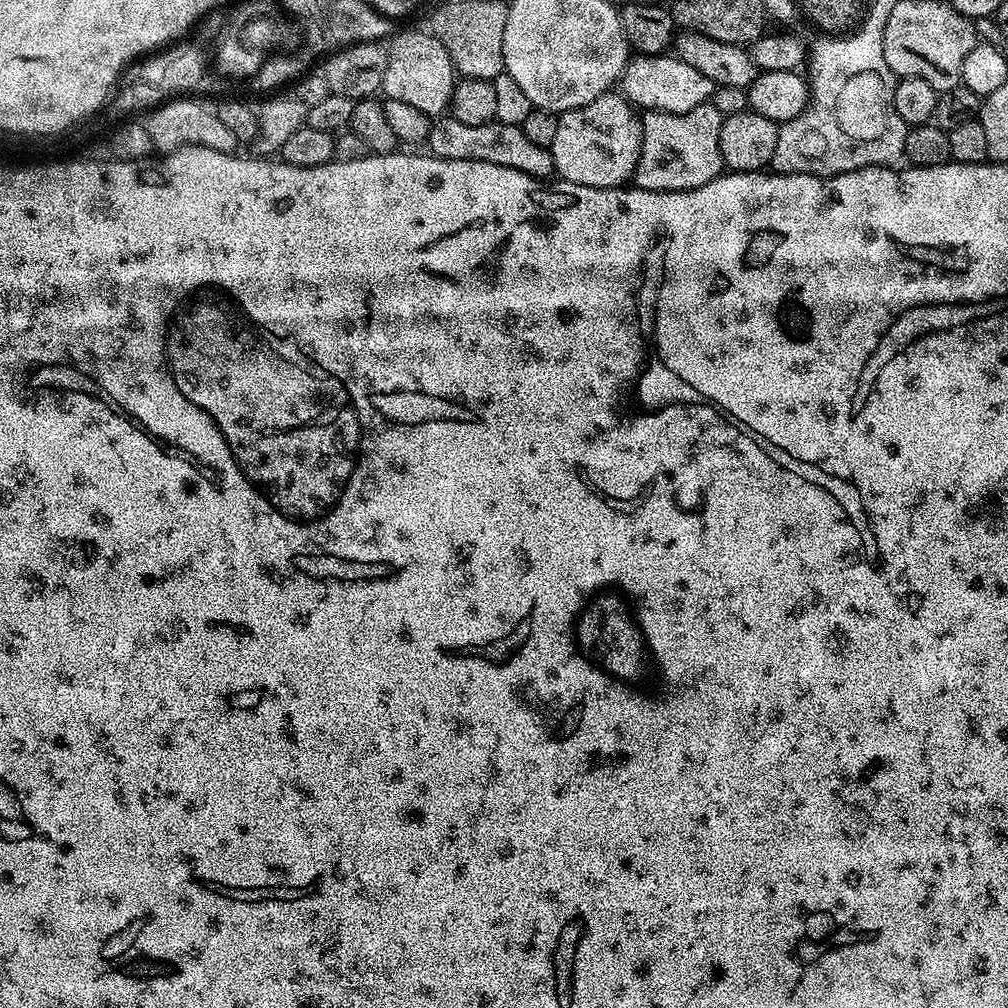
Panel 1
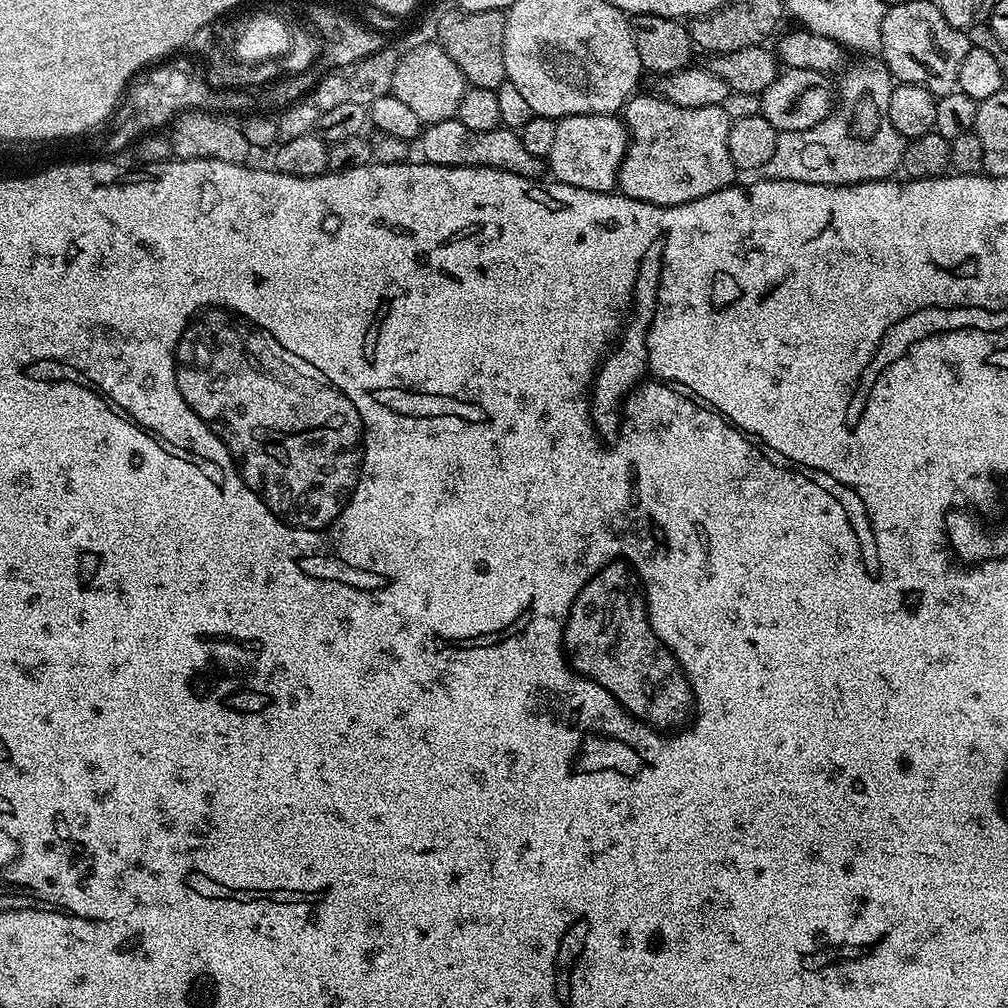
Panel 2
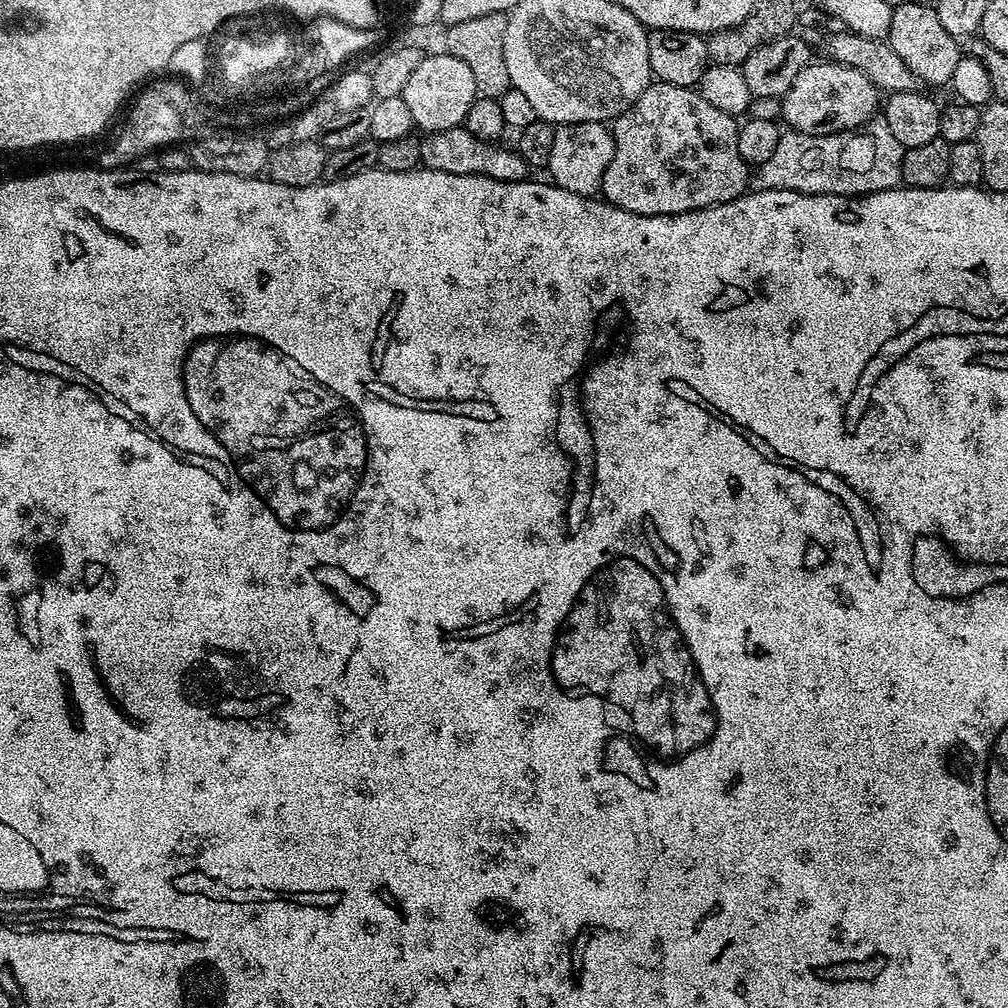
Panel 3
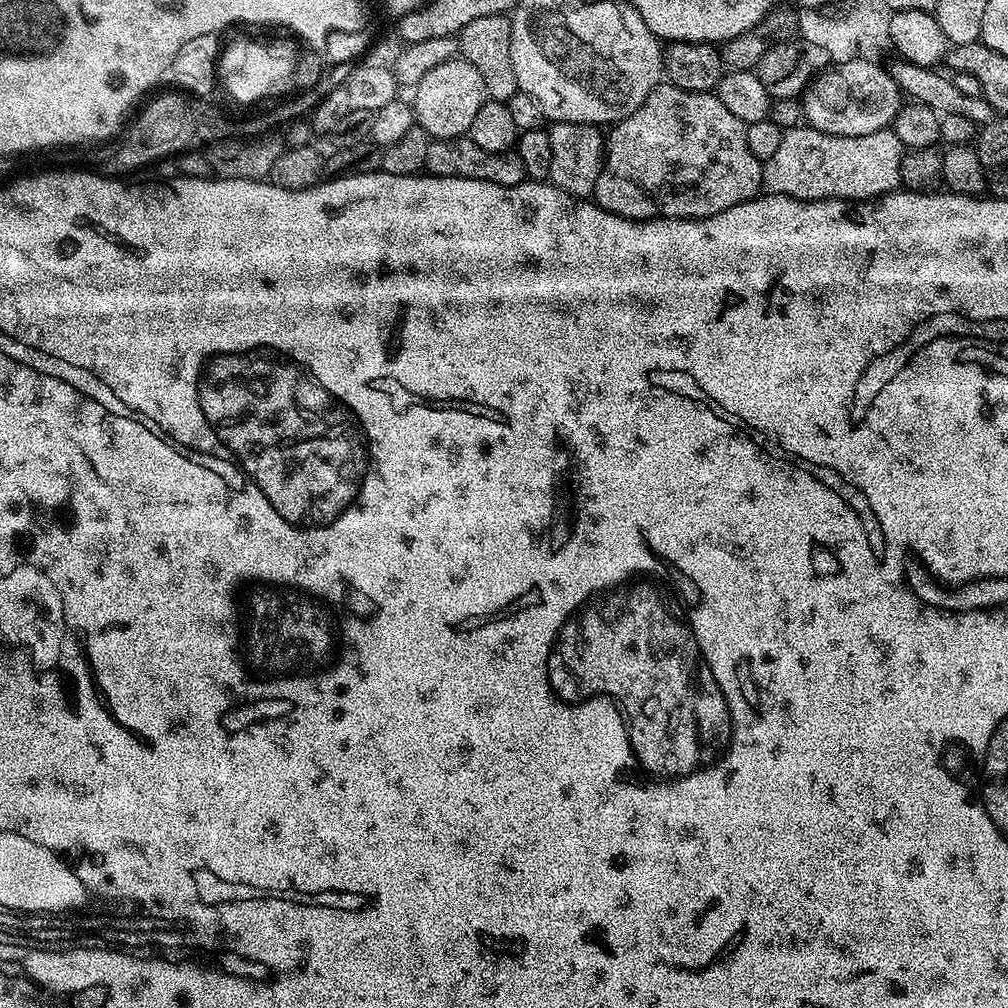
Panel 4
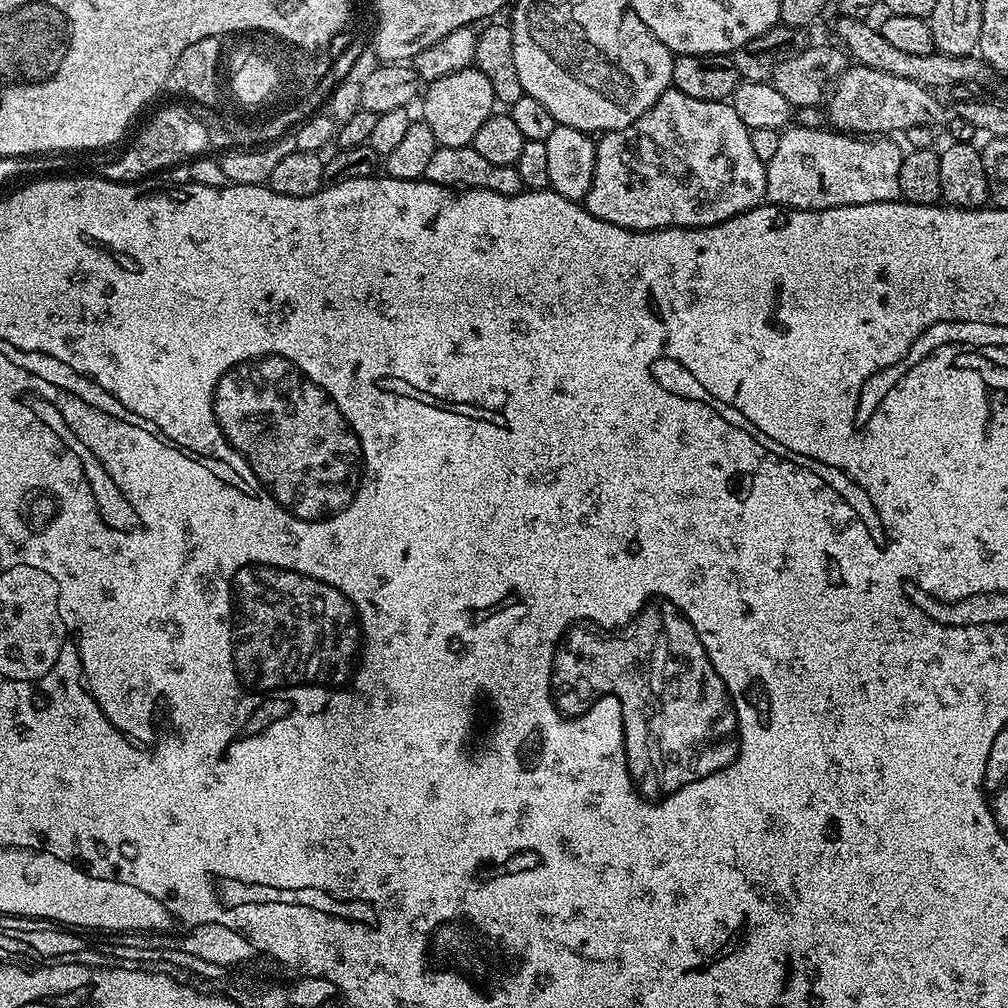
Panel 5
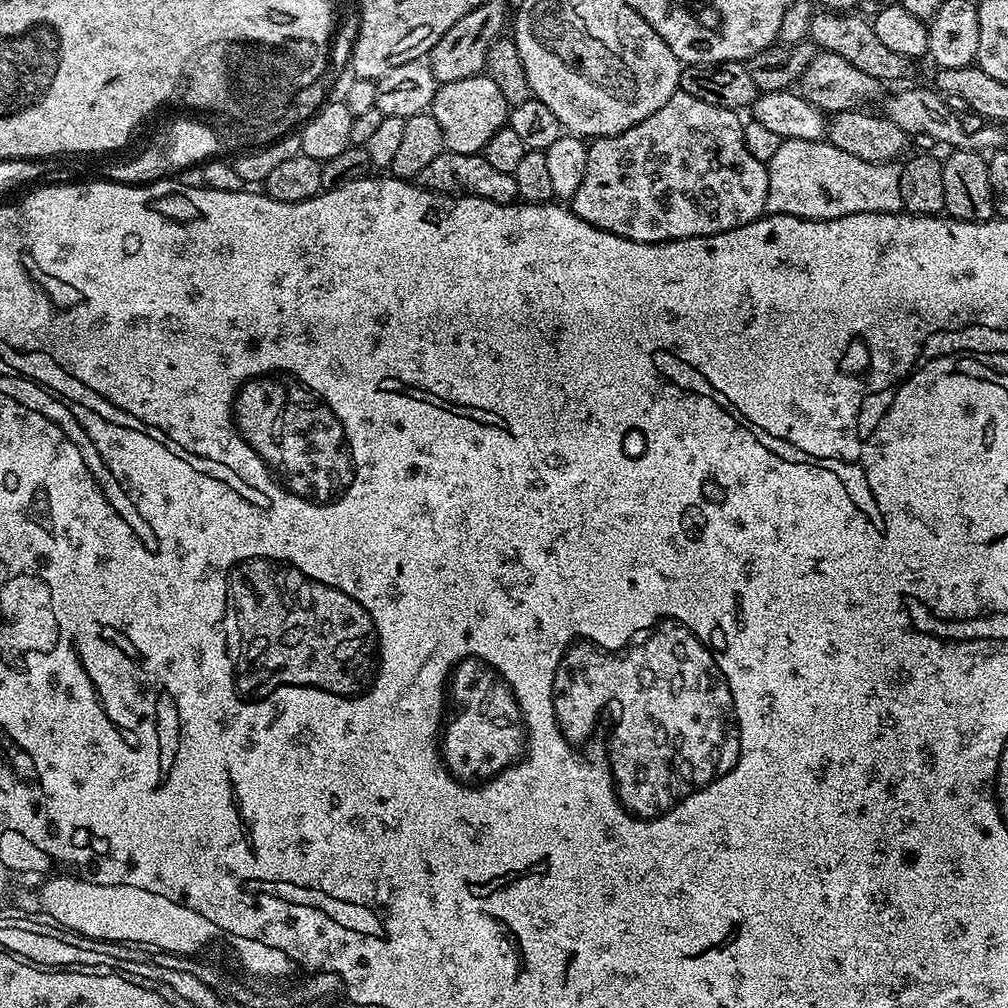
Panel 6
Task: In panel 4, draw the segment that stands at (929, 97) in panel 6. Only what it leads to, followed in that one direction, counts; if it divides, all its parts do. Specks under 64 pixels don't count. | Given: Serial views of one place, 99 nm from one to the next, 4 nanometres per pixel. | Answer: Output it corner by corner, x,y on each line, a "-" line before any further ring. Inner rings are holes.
872,58
854,59
837,63
819,73
802,93
803,119
807,127
817,128
831,136
865,136
888,128
902,107
902,93
893,82
891,73
885,67
879,68
874,61

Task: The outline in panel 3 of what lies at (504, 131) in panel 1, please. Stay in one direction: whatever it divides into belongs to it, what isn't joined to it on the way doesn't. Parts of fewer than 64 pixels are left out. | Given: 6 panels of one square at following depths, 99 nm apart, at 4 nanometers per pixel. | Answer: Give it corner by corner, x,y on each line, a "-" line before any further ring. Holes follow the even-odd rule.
461,126
429,132
420,142
420,162
430,170
442,170
446,174
470,174
471,176
485,176
502,182
518,182
527,180
530,176
528,163
523,160
515,147
503,148
503,143
474,138
468,129

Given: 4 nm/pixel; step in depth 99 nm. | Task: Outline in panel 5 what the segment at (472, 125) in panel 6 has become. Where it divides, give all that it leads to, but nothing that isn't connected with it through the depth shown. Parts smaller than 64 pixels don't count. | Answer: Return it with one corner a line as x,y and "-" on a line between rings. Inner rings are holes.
475,66
463,68
454,74
446,74
446,78
431,81
423,89
424,116
423,123
434,130
434,138
441,148
454,146
466,148
471,145
474,134
482,127
482,122
489,120
498,108
498,101
494,94
494,86
490,86
490,78
482,74

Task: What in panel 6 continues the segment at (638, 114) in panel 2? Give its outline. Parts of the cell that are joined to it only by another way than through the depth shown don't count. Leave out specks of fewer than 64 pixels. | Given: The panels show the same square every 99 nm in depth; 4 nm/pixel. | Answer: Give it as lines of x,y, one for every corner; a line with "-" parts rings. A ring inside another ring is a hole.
676,91
650,118
622,134
597,136
588,144
586,178
570,198
572,211
590,226
647,244
709,236
759,220
768,207
768,165
746,150
745,121
740,116
739,111
710,106
710,102

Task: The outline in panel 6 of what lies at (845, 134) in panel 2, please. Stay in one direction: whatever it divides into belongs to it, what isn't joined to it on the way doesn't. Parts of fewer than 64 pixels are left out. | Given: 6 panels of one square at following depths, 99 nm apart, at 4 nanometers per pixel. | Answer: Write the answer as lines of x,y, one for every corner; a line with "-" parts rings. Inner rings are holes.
781,139
778,154
770,158
768,165
768,207
769,213
781,212
801,216
807,220
833,220
846,214
859,212
898,212
903,209
902,186
900,185
901,165
896,162
876,163
840,150
835,143
822,140

